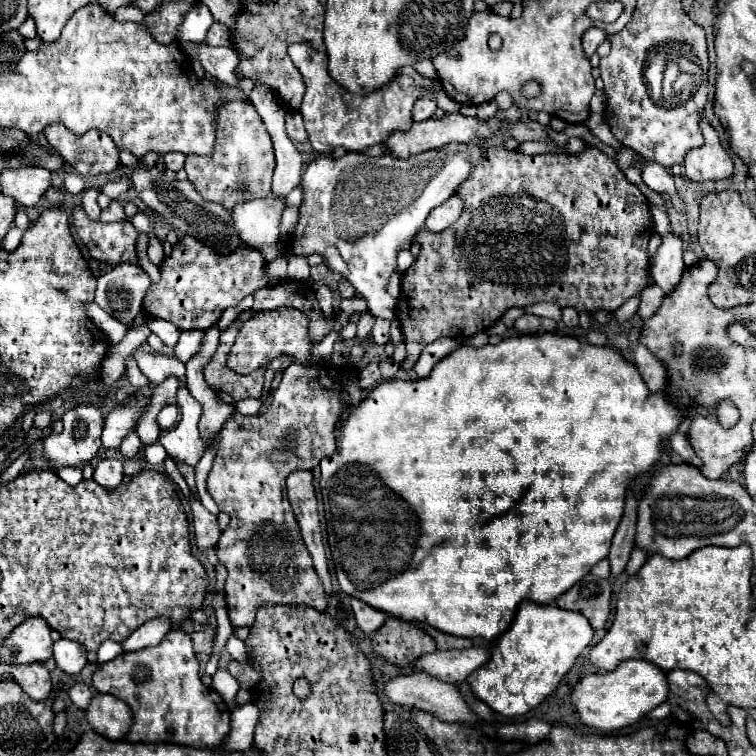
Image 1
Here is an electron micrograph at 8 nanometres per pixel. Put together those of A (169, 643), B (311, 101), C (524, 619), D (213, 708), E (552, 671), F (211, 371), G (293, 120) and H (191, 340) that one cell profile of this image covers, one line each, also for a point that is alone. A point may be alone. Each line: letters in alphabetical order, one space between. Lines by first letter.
A D
B
C E
F
G
H

